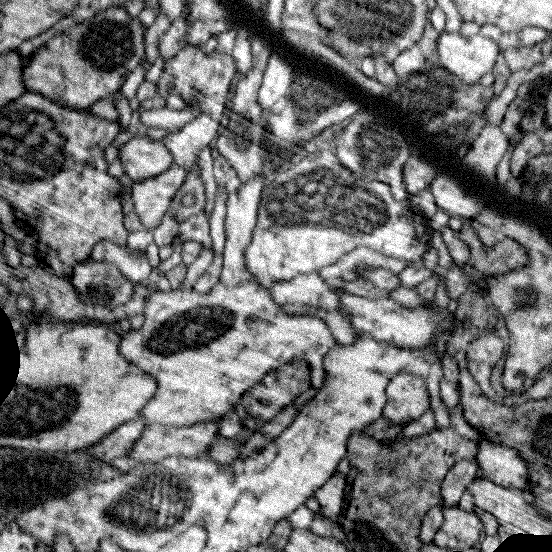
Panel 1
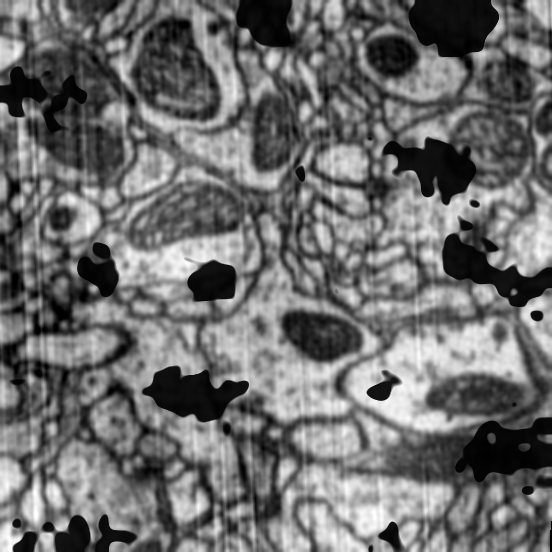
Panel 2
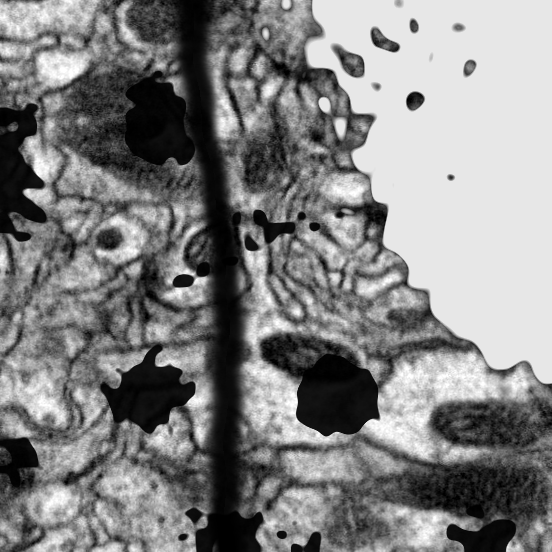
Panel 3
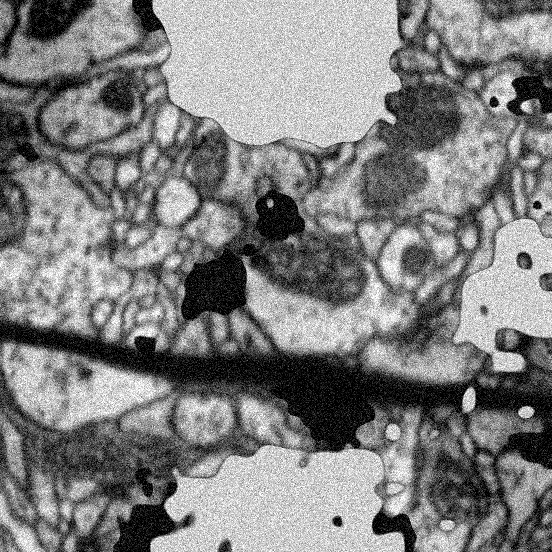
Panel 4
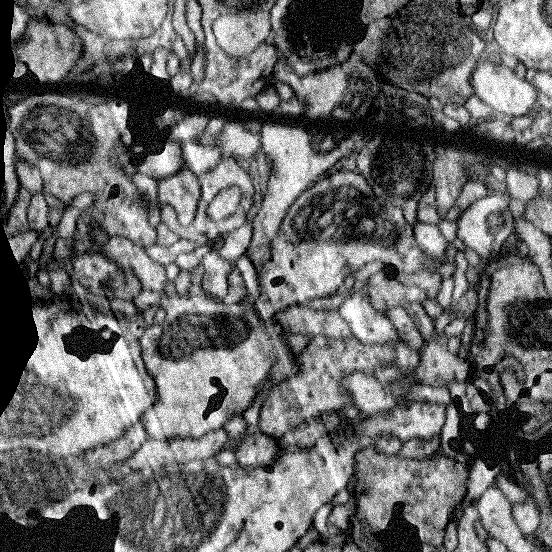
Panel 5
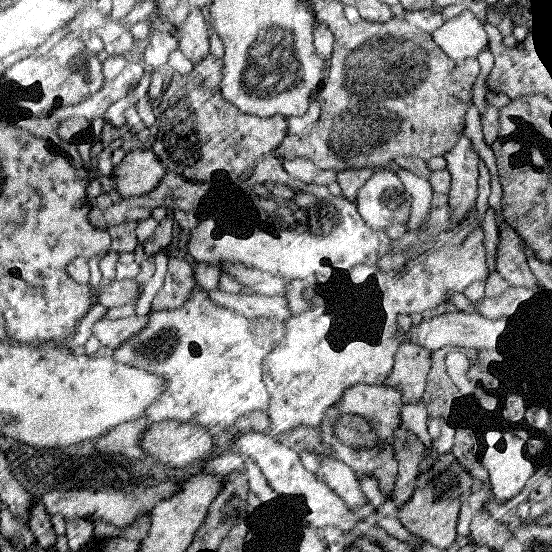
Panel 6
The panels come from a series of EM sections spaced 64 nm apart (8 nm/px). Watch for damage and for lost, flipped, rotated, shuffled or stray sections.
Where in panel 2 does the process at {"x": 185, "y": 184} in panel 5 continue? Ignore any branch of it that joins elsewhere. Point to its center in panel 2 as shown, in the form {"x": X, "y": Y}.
{"x": 350, "y": 199}

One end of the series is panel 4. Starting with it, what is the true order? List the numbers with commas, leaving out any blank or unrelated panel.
4, 6, 2, 3, 1, 5

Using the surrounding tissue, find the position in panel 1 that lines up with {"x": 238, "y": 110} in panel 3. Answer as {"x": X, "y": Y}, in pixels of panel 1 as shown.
{"x": 266, "y": 65}

